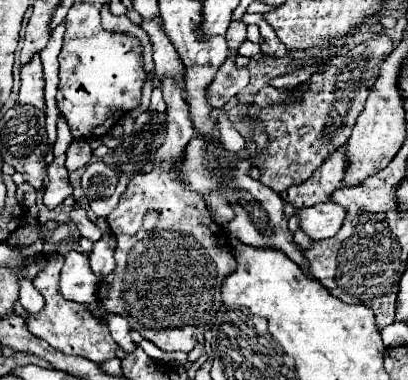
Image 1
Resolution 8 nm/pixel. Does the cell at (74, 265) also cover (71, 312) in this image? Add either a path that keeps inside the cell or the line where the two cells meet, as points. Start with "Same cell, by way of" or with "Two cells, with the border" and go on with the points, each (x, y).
Two cells, with the border (64, 258), (64, 265), (60, 272), (60, 294), (65, 299), (81, 303), (81, 305), (88, 308)

